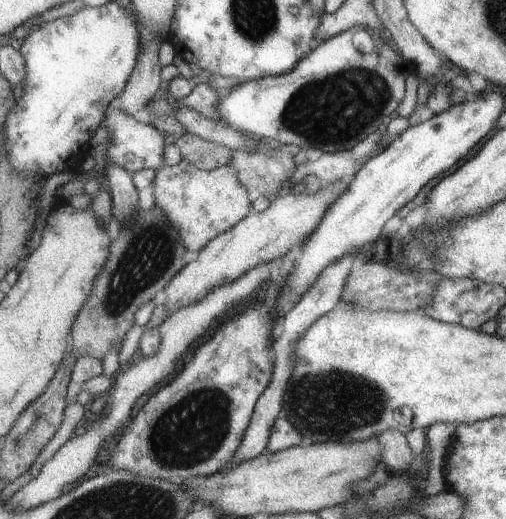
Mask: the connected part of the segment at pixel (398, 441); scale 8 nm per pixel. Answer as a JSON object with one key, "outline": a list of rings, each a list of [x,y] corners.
{"outline":[[[394,430],[376,434],[376,441],[380,444],[382,462],[390,473],[406,471],[408,463],[411,463],[414,457],[403,435]]]}

